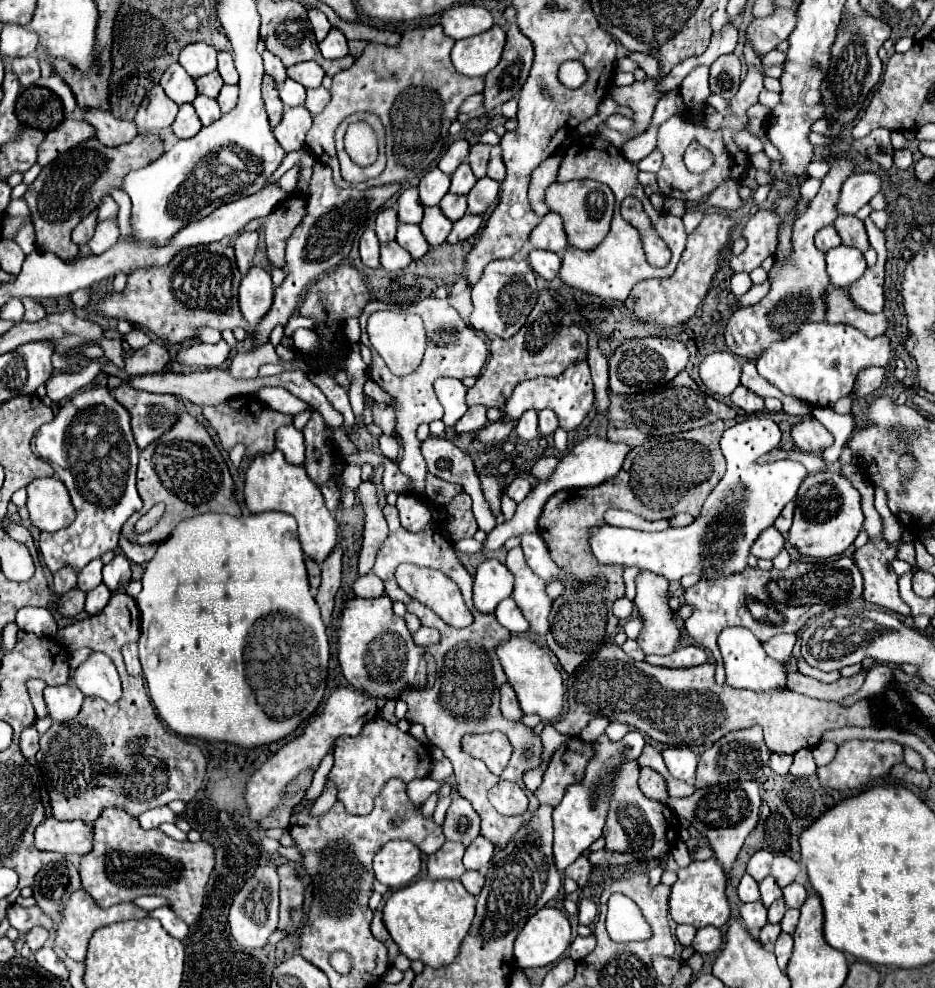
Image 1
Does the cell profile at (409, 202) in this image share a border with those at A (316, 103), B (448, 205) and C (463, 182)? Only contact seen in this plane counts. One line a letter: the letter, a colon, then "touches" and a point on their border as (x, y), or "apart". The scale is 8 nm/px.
A: apart
B: apart
C: apart

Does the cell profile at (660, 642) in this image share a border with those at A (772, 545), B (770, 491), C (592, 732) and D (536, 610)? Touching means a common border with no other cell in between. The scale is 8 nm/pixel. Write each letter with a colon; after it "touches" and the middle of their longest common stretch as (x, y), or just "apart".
A: apart
B: touches (655, 574)
C: apart
D: apart

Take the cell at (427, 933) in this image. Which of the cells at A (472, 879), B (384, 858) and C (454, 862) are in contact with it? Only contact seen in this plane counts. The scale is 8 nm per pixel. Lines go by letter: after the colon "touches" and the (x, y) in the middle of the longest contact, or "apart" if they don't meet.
A: touches (466, 889)
B: touches (405, 884)
C: touches (442, 879)

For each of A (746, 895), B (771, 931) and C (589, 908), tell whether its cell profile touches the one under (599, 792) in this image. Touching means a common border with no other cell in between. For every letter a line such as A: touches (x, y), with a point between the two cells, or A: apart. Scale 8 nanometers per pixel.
A: apart
B: apart
C: apart

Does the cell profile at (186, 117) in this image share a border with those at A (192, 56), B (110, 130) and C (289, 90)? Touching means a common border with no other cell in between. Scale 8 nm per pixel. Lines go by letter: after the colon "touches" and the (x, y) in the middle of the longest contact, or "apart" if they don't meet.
A: apart
B: apart
C: apart

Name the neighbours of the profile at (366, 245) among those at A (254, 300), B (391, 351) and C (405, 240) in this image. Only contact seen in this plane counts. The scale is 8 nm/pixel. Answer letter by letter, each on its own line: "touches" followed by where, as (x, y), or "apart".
A: apart
B: apart
C: apart

